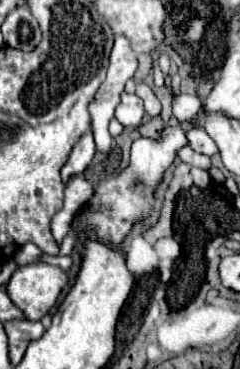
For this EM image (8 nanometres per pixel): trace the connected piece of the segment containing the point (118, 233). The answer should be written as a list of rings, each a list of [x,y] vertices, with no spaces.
[[[183,122],[181,128],[169,128],[165,126],[163,138],[153,142],[147,138],[139,138],[131,146],[131,164],[123,172],[117,172],[101,182],[103,190],[97,190],[89,206],[83,206],[79,214],[73,220],[73,226],[93,228],[93,234],[101,240],[109,240],[113,246],[121,246],[121,240],[129,234],[131,224],[135,218],[143,218],[149,214],[151,206],[151,190],[161,180],[163,172],[173,164],[177,158],[177,150],[187,144],[185,130],[189,130],[191,124]]]

